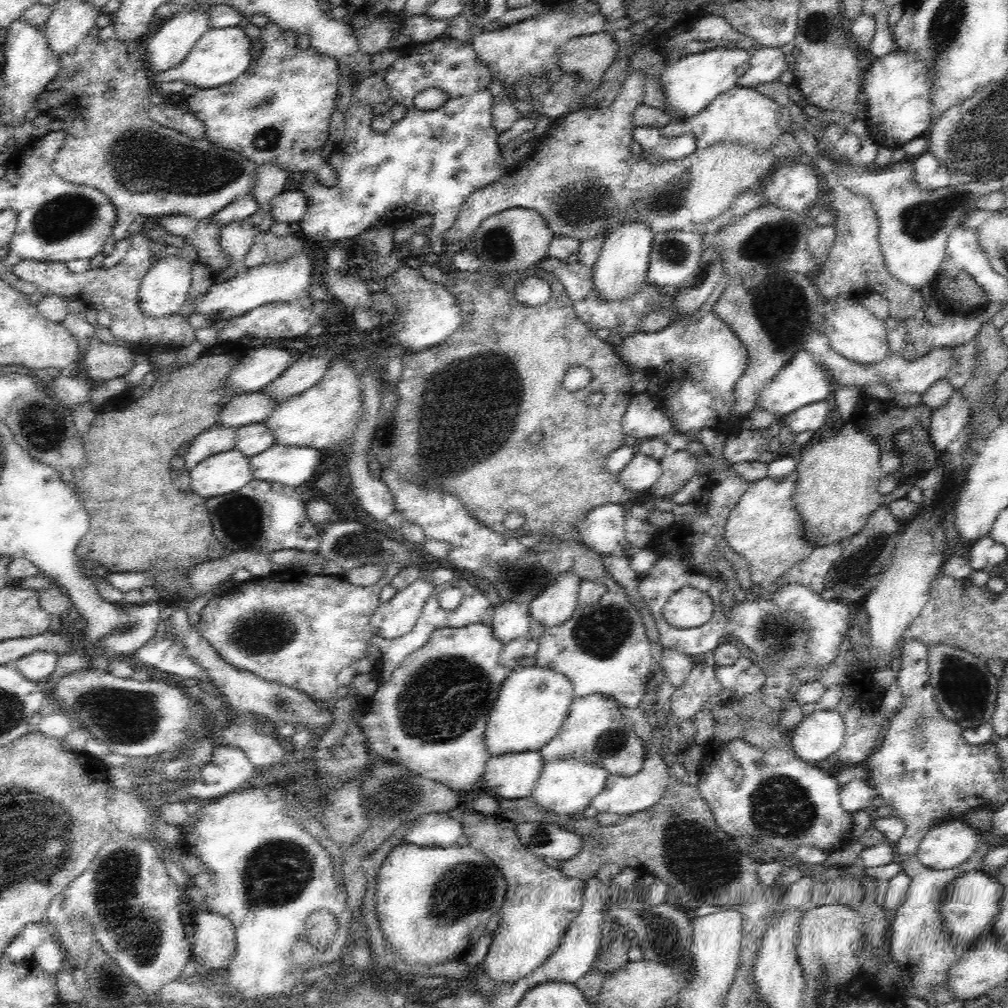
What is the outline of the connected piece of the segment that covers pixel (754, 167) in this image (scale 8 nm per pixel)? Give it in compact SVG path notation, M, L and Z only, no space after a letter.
M630 70L610 106L581 106L555 118L550 128L538 137L529 151L510 165L497 181L480 188L466 199L456 222L442 234L444 242L454 244L469 241L487 216L514 207L531 208L544 217L555 236L570 236L581 242L596 237L604 239L614 229L630 220L639 220L642 224L647 224L653 233L657 233L702 229L704 222L720 214L729 214L733 200L742 192L754 190L773 168L776 156L772 149L762 149L752 143L722 141L697 147L692 154L682 158L662 159L659 164L652 164L645 158L640 158L640 155L632 154L632 115L636 107L643 104L644 77L642 71Z

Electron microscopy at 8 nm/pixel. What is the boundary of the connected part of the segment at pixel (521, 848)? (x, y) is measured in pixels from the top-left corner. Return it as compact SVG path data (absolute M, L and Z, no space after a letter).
M466 804L462 826L470 840L468 844L493 860L506 879L502 918L482 970L497 983L512 983L532 973L554 952L566 927L578 917L587 880L564 875L559 868L548 866L542 857L526 849L518 835L518 824L511 820L498 818L497 814L482 816L474 812L472 804Z

